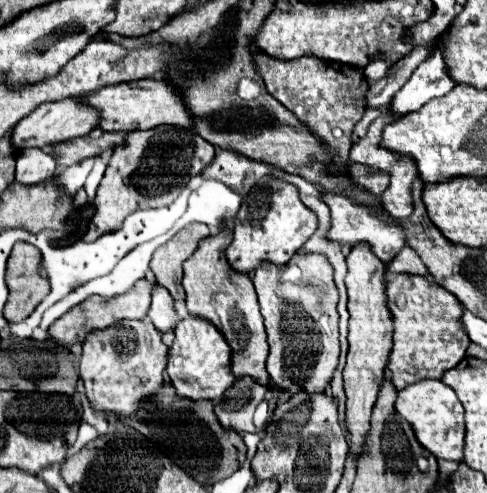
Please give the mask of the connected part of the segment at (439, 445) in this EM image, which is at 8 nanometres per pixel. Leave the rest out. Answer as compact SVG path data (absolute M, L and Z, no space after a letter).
M422 380L398 392L396 412L410 422L418 442L428 448L436 458L464 460L464 408L456 392L440 380Z

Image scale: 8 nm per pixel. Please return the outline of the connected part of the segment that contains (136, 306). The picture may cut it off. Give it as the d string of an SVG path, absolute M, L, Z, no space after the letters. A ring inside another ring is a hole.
M138 280L134 284L132 290L128 290L126 294L118 296L118 298L100 298L100 296L90 296L86 298L82 304L70 308L62 318L58 318L50 328L48 328L48 336L50 340L54 340L56 344L62 346L72 346L76 342L82 342L86 332L94 332L94 330L104 330L114 326L120 320L142 320L150 308L150 294L152 288L156 286L154 280Z

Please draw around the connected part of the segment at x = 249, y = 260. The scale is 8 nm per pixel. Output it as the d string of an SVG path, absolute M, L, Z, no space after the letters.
M264 176L240 204L234 218L232 244L226 248L226 260L236 268L236 272L244 272L248 276L252 276L264 262L282 268L314 234L316 224L316 214L300 202L298 190L292 184L274 176Z

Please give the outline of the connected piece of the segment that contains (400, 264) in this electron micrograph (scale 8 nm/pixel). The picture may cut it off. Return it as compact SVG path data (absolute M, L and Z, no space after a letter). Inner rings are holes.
M409 246L402 248L402 252L392 260L390 274L418 274L418 276L430 276L424 262Z

